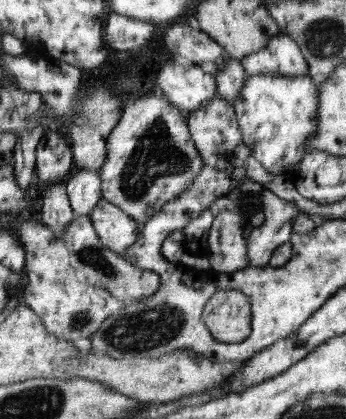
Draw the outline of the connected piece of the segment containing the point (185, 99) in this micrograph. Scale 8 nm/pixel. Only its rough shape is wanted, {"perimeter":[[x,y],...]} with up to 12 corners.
{"perimeter":[[164,65],[154,92],[189,114],[216,97],[213,72]]}

